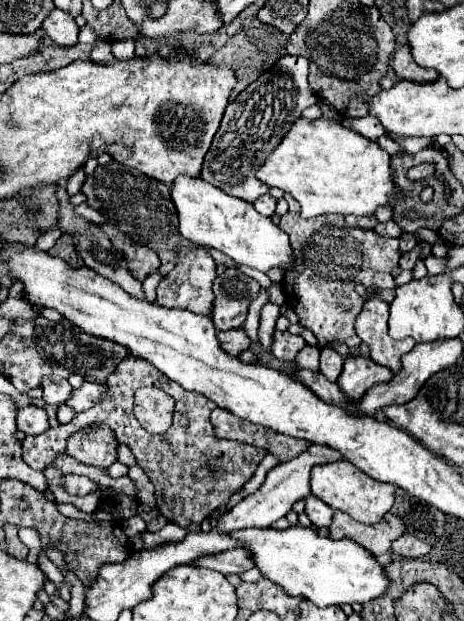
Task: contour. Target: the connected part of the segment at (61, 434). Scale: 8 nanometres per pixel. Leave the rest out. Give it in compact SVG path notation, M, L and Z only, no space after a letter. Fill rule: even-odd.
M127 357L109 375L107 387L109 387L107 399L103 399L101 403L97 403L95 407L83 413L77 413L71 423L59 425L41 435L27 435L23 439L23 461L31 469L45 471L55 463L59 455L65 455L67 437L71 437L75 431L83 427L103 423L109 429L113 429L117 439L133 451L139 467L149 475L151 483L155 483L155 497L157 497L161 513L169 521L187 529L189 525L195 525L207 519L219 505L227 503L229 497L253 477L257 465L267 455L265 449L259 449L255 445L217 439L213 433L211 419L209 419L211 411L217 405L205 395L195 395L195 391L187 391L179 383L173 383L171 379L167 379L167 375L163 375L157 367L153 367L145 359ZM135 385L155 385L159 389L165 389L175 399L173 425L167 429L167 433L151 435L135 419L133 415ZM195 397L203 399L203 403L195 403Z

